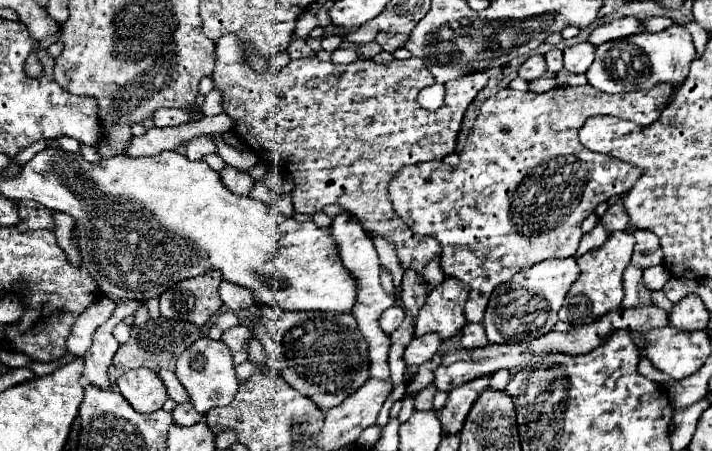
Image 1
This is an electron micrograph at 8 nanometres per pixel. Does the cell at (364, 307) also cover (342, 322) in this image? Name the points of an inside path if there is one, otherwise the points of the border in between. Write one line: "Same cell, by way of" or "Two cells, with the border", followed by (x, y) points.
Two cells, with the border (351, 313), (354, 316), (355, 322), (358, 322), (359, 330), (367, 343), (367, 374), (369, 378)

